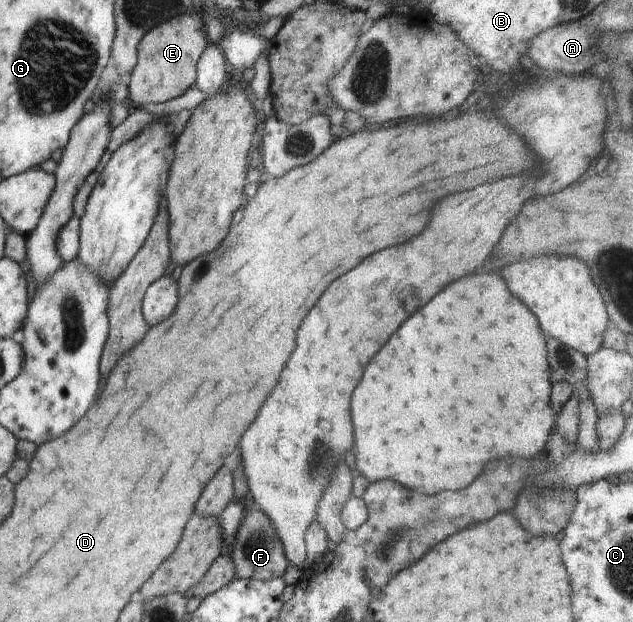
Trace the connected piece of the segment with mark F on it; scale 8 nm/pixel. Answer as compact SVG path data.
M259 508L251 510L247 516L243 517L237 536L233 540L233 548L228 553L234 562L237 579L270 581L275 577L282 577L289 564L273 523Z

